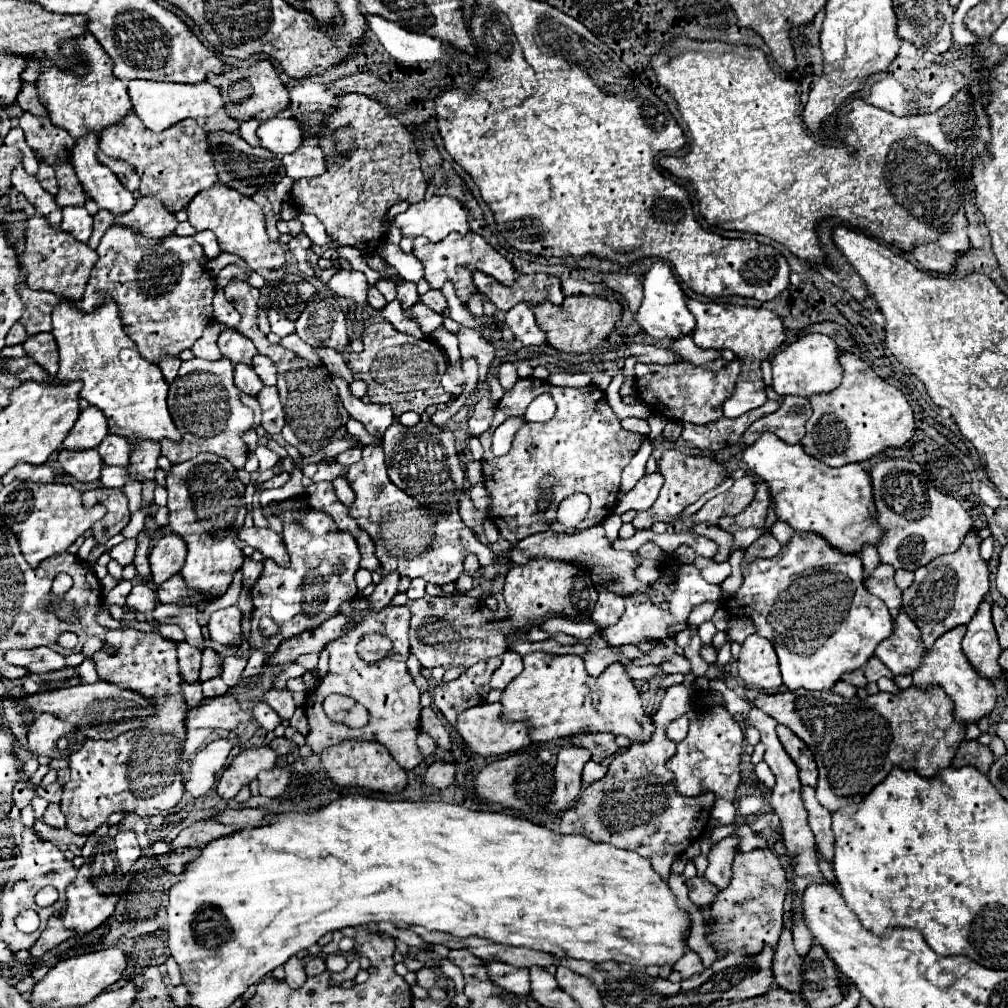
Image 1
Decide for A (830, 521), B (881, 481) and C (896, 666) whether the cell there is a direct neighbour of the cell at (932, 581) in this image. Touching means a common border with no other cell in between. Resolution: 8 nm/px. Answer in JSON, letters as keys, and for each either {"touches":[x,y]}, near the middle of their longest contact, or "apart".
{"A":"apart","B":{"touches":[944,553]},"C":{"touches":[915,625]}}

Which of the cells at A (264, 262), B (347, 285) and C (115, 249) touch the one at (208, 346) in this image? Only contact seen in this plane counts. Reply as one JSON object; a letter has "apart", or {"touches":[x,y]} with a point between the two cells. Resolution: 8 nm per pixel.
{"A":"apart","B":"apart","C":{"touches":[202,333]}}

